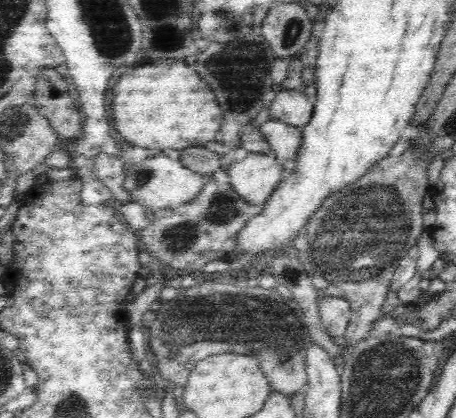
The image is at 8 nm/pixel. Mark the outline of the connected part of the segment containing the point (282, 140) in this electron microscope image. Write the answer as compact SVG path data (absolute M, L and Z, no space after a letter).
M269 119L259 127L259 130L264 134L278 163L294 162L302 143L300 127L292 127L288 123L282 123L281 120Z

